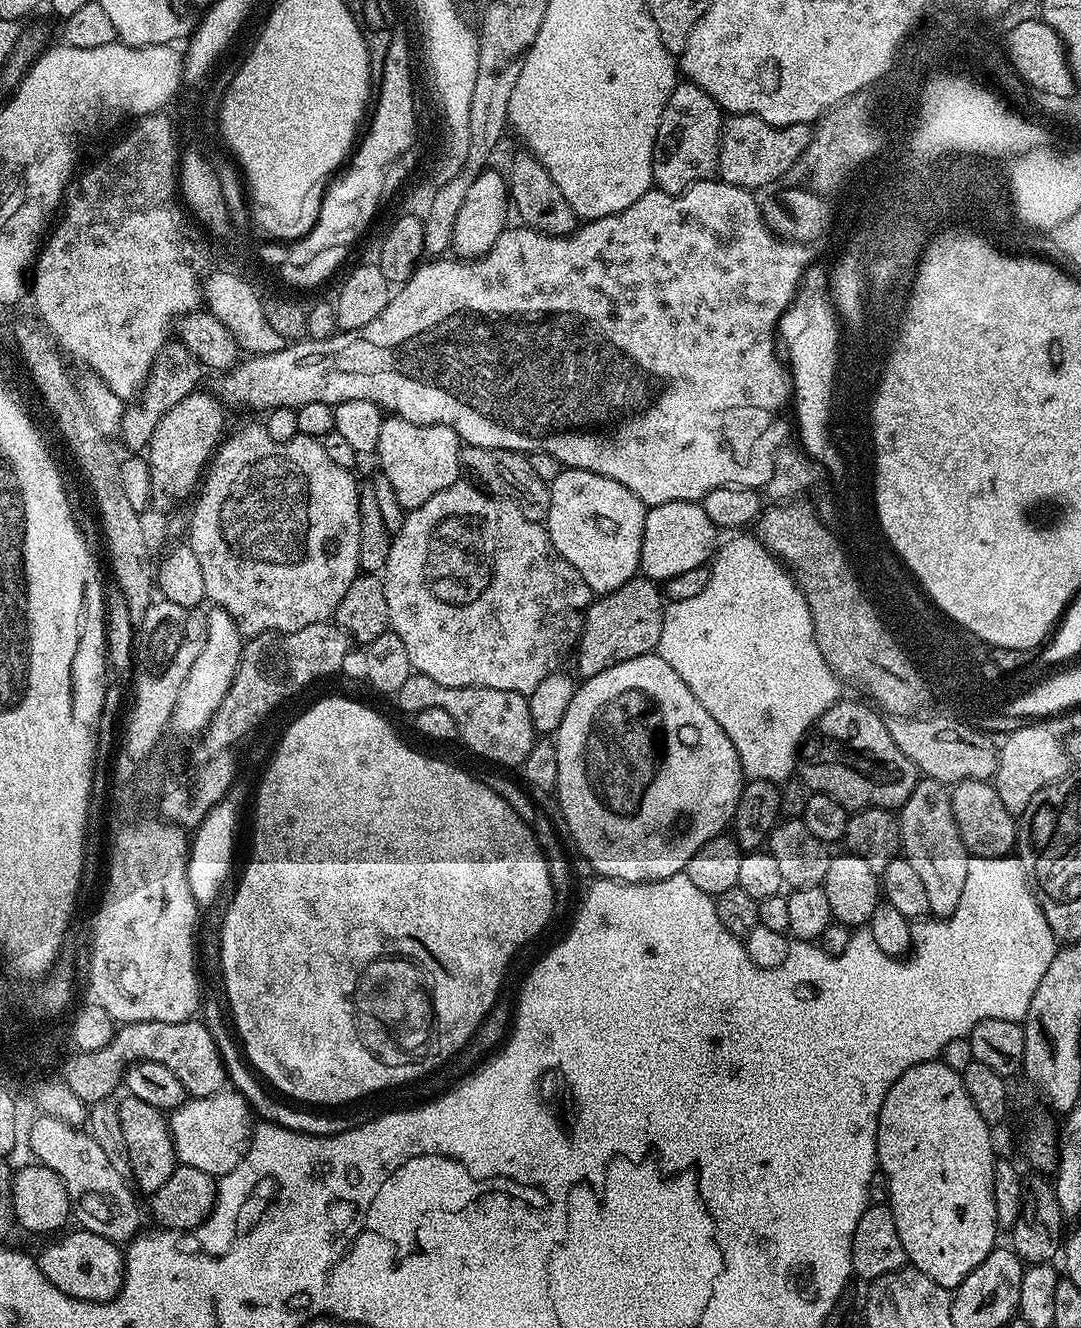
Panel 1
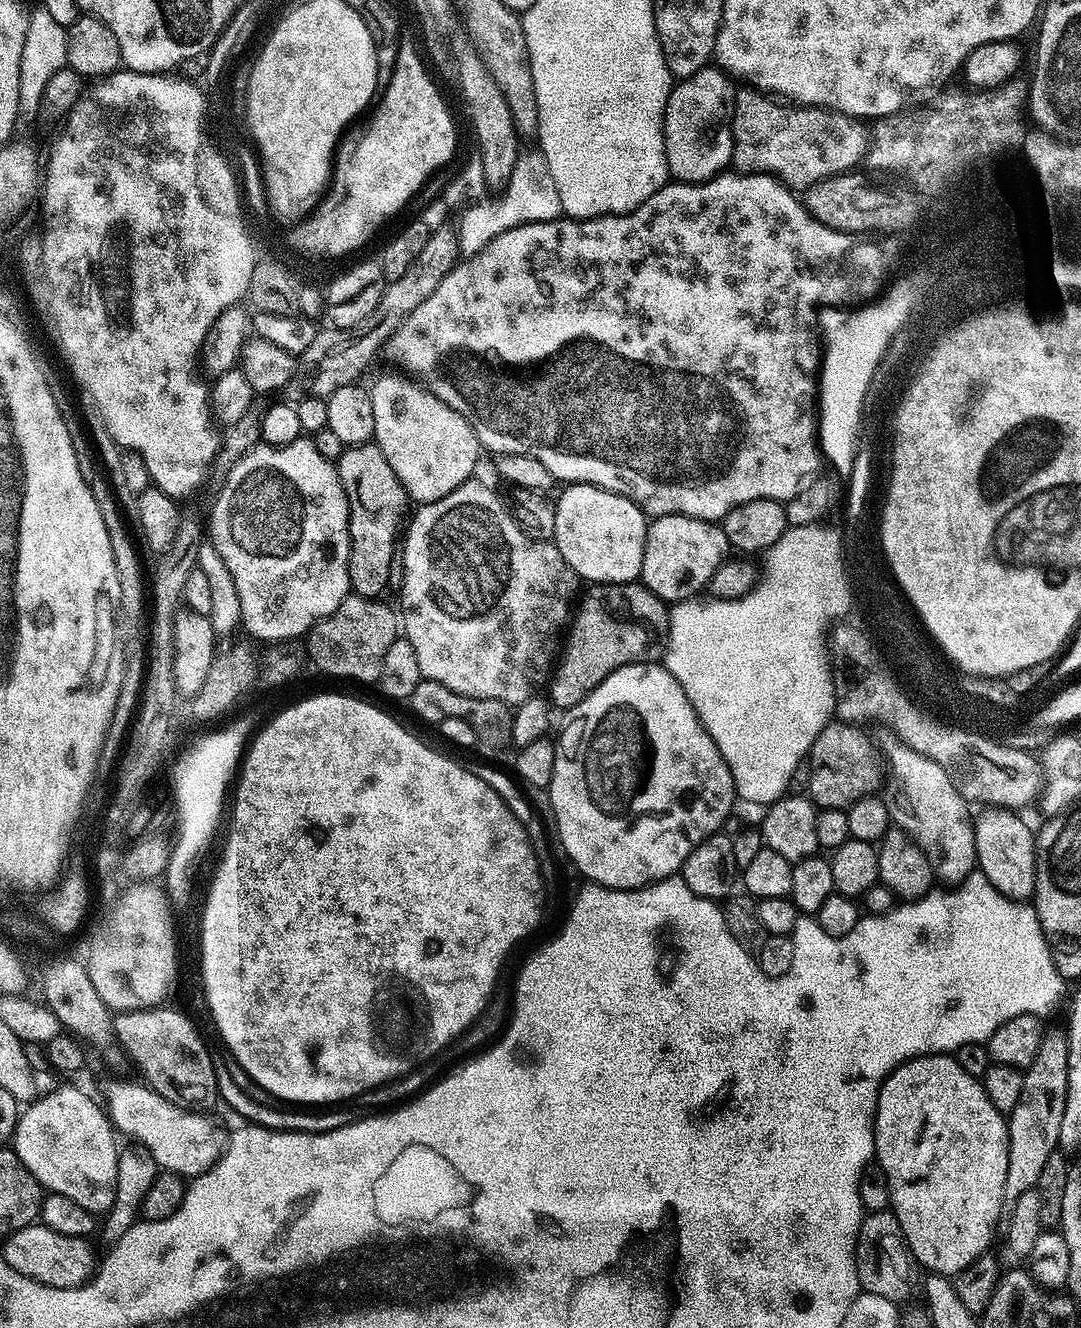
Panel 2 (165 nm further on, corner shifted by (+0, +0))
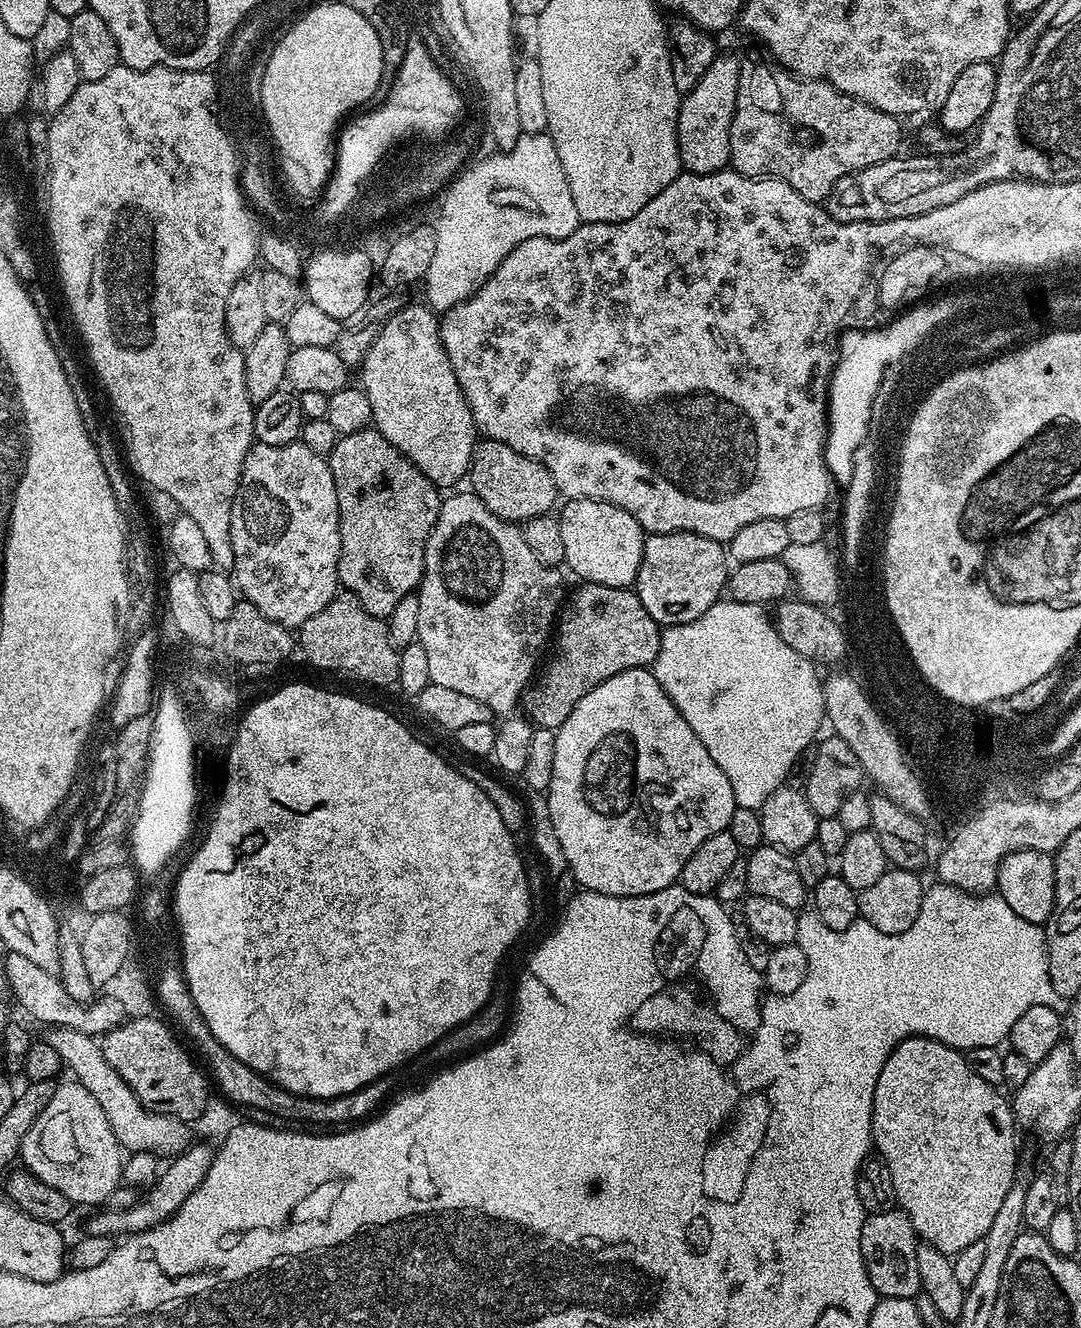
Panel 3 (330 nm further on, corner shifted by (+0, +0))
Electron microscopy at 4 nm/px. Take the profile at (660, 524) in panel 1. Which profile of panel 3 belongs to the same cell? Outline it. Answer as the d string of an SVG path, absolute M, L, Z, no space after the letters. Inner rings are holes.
M658 532L645 539L634 591L642 606L646 606L646 614L650 614L656 624L687 626L702 614L712 611L713 606L721 599L720 591L725 591L729 575L730 556L721 541L711 540L697 532Z

